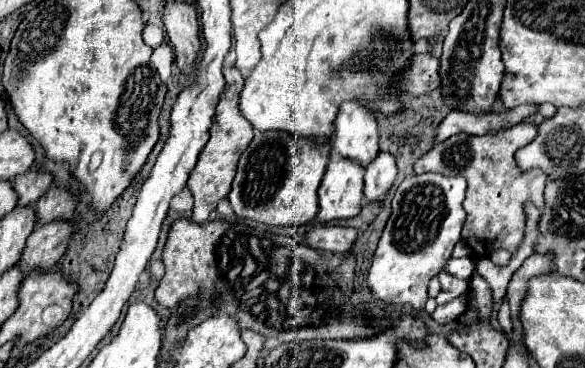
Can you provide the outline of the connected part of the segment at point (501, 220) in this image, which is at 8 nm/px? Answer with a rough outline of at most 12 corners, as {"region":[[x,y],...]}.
{"region":[[529,122],[455,134],[415,174],[463,176],[461,238],[473,258],[517,252],[545,173],[519,172]]}

